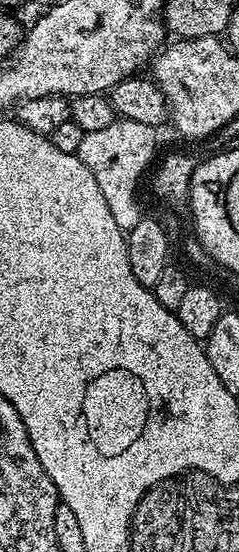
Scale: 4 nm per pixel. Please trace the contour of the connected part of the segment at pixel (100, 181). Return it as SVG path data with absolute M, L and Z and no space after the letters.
M116 119L103 129L85 132L77 155L94 174L102 197L106 198L110 215L118 227L129 231L142 218L136 195L142 175L151 163L156 151L157 130L129 119Z

